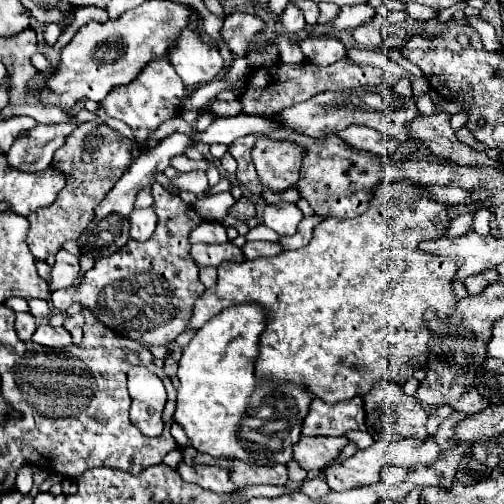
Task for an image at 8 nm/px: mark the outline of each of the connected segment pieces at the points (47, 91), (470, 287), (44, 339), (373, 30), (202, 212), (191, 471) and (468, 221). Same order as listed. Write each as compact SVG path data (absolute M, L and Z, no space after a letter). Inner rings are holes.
M146 1L140 7L126 11L118 19L106 23L86 23L76 31L72 41L62 49L60 63L54 67L52 77L36 93L42 105L60 107L70 111L76 101L92 99L102 101L114 87L128 85L148 61L162 57L172 45L176 35L188 25L194 11L186 5L172 1Z
M474 275L474 277L466 277L464 279L464 287L468 291L468 295L480 295L486 289L486 281L482 275Z
M40 325L32 335L32 341L44 347L54 347L54 349L68 347L72 343L70 333L64 327L50 327L50 325Z
M374 17L372 21L356 27L352 31L352 37L358 43L358 47L362 47L362 49L374 49L374 51L380 49L380 45L382 45L382 19Z
M216 193L216 195L208 195L208 197L200 197L194 205L196 213L202 219L216 219L222 221L230 209L230 205L234 205L234 197L230 193Z
M180 465L178 467L180 477L186 483L194 483L200 485L208 491L214 493L232 493L236 491L236 485L230 479L230 469L224 469L220 465L196 465L196 467L188 467L188 465Z
M467 213L465 215L460 215L452 221L450 227L445 232L445 236L456 237L466 234L467 232L473 229L472 223L473 223L472 214Z

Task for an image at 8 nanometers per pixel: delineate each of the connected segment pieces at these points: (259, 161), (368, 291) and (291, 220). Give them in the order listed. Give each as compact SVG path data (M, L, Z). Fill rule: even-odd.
M258 139L252 149L252 163L260 177L262 191L282 193L300 177L300 149L294 143Z
M384 183L374 191L370 207L362 215L352 219L324 219L314 227L314 237L306 247L242 263L224 261L218 269L218 283L206 289L192 307L188 329L198 331L208 319L230 305L258 303L268 311L266 329L264 335L260 335L260 353L254 365L258 379L276 385L300 385L326 403L364 395L378 381L392 379L398 385L404 385L416 369L426 367L426 343L432 335L424 323L424 311L434 307L438 317L446 317L458 301L450 281L454 279L460 261L422 255L418 251L420 241L444 235L446 209L448 205L432 201L428 191L418 183Z
M288 201L270 203L264 211L264 225L272 231L276 231L280 237L292 237L296 233L298 223L302 221L302 211Z

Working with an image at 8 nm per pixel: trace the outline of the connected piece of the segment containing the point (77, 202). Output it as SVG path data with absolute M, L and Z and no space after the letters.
M96 121L82 123L72 131L72 135L56 151L54 157L58 169L62 169L68 177L66 187L58 193L56 201L50 207L38 209L28 217L30 221L28 245L36 259L46 259L46 255L56 253L64 241L80 237L80 233L88 227L88 223L94 217L94 207L106 197L112 185L128 169L132 161L130 147L132 147L130 139L110 129L108 125L98 125Z

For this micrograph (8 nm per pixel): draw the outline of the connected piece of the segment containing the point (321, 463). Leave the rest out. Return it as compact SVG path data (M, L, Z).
M300 437L294 445L294 459L306 471L320 471L330 465L342 449L348 445L348 437Z

